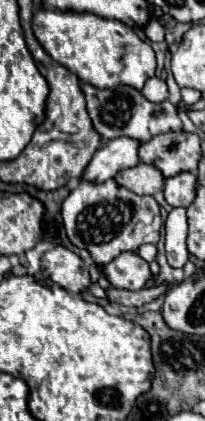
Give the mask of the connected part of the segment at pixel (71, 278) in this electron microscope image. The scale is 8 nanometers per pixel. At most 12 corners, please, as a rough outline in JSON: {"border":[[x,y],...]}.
{"border":[[56,246],[40,270],[58,286],[80,294],[90,274],[78,254]]}

